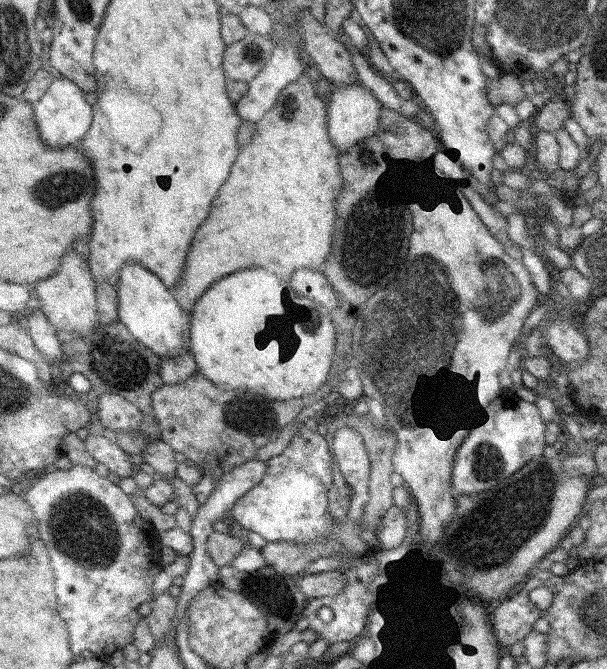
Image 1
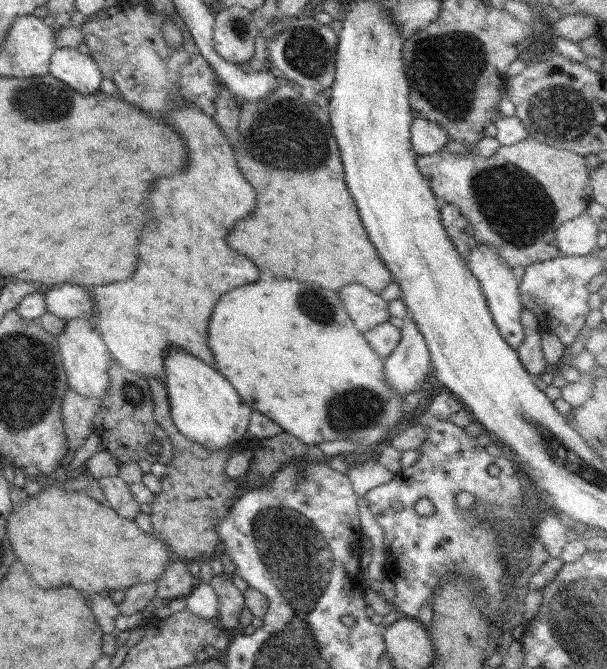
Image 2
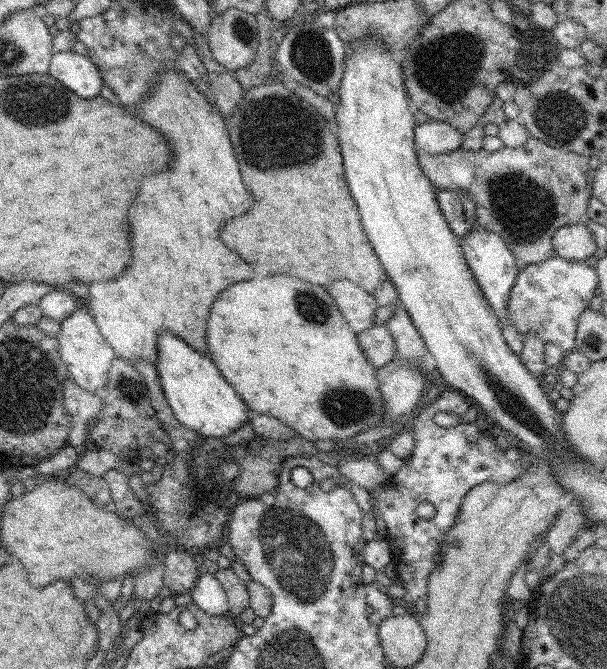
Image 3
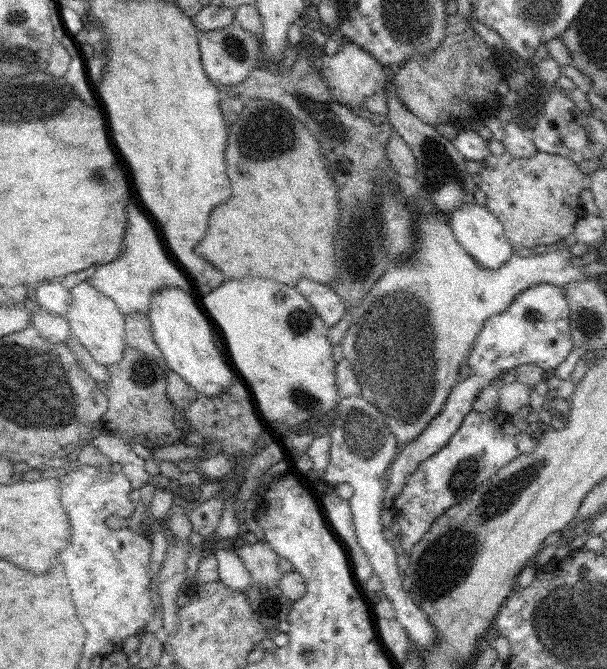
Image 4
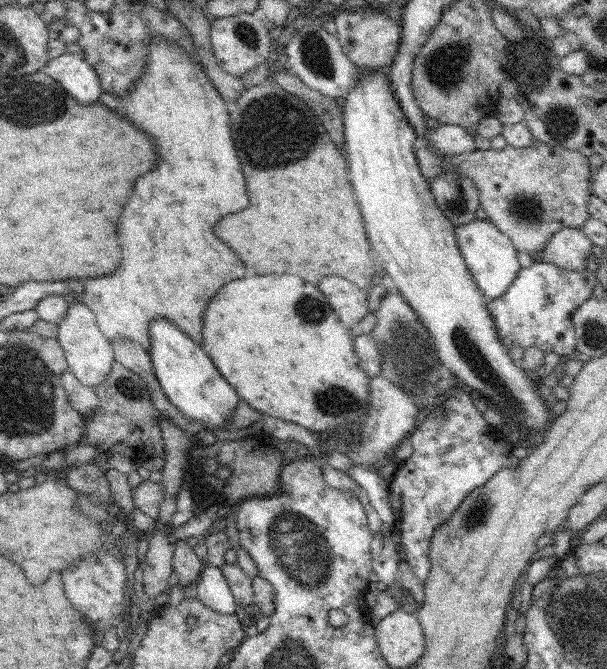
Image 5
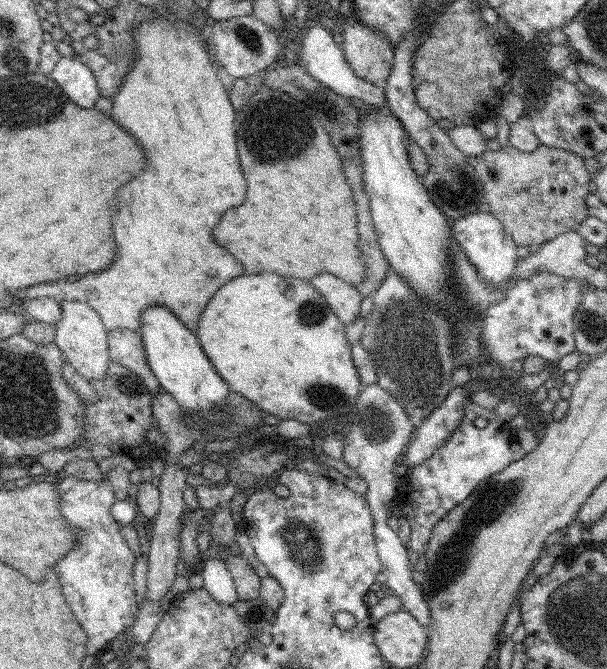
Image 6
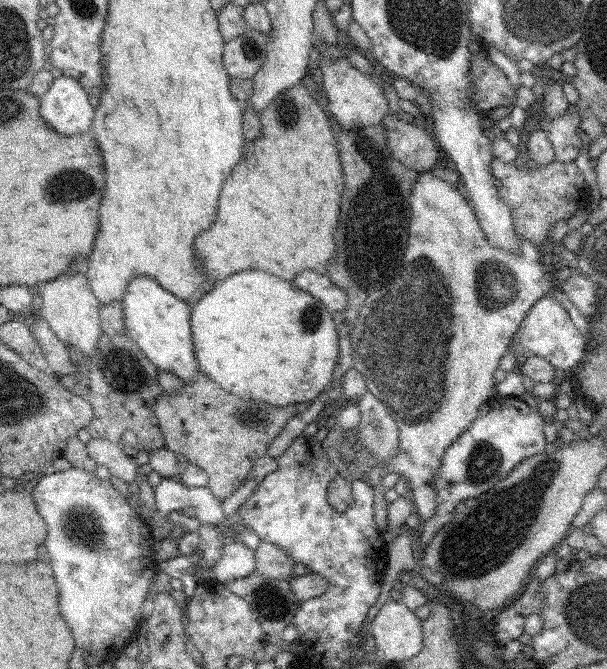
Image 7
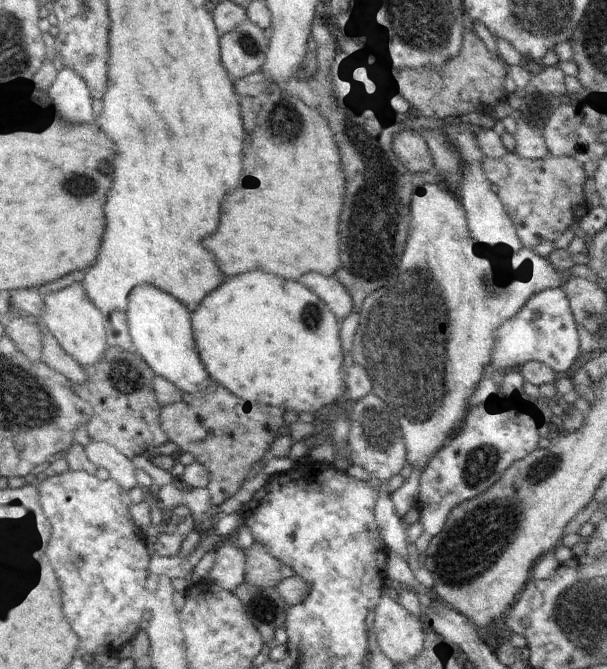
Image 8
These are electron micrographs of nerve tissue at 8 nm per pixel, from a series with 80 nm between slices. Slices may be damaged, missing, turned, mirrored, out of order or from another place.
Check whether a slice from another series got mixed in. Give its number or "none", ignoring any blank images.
none

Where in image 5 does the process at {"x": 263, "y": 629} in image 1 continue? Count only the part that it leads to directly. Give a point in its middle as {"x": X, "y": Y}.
{"x": 171, "y": 647}

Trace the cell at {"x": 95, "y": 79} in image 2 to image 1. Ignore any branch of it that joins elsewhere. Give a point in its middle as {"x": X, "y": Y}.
{"x": 63, "y": 117}

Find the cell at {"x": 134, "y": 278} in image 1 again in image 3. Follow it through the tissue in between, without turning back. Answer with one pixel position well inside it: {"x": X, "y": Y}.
{"x": 202, "y": 399}

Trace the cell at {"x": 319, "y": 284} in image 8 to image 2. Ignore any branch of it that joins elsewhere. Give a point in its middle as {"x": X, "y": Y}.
{"x": 367, "y": 310}

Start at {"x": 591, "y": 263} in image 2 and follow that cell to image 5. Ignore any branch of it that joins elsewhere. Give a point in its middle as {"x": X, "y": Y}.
{"x": 537, "y": 311}

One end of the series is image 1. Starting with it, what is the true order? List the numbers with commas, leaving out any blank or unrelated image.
1, 7, 8, 4, 6, 5, 3, 2

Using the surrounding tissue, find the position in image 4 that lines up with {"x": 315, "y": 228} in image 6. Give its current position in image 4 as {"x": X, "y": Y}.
{"x": 304, "y": 234}

